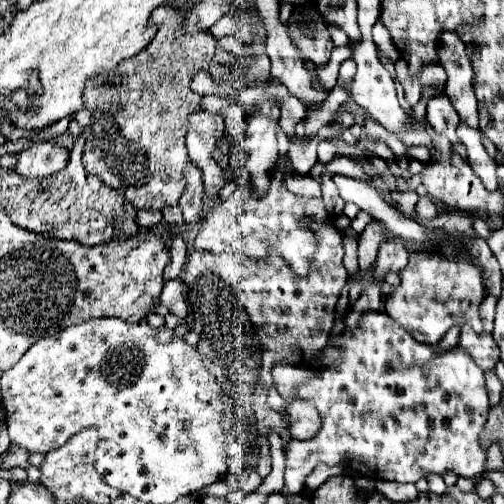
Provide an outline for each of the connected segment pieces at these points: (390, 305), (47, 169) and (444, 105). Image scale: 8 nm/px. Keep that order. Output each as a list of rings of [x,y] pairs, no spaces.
[[[421,251],[411,255],[413,263],[407,263],[407,267],[399,271],[401,285],[391,289],[385,301],[385,311],[417,341],[441,341],[451,325],[463,321],[463,311],[459,307],[473,307],[483,301],[485,285],[481,269],[467,261],[445,257],[441,253]]]
[[[39,141],[29,151],[23,151],[19,155],[15,171],[29,181],[43,179],[63,171],[67,165],[67,159],[69,159],[69,153],[63,147],[51,141]]]
[[[437,93],[433,99],[429,99],[427,107],[427,121],[433,123],[459,123],[457,111],[451,107],[447,95]]]

